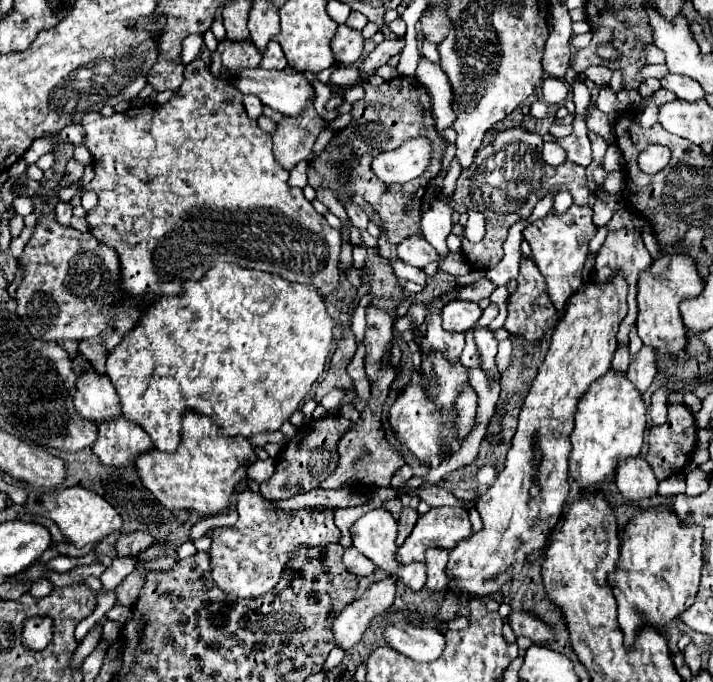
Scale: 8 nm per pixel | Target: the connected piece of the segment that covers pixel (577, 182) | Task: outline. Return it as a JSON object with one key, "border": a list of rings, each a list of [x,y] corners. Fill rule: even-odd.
{"border":[[[508,128],[498,132],[496,140],[484,148],[480,148],[474,156],[474,164],[470,168],[464,168],[458,182],[456,190],[452,194],[454,202],[464,204],[470,210],[478,210],[486,218],[486,236],[478,244],[472,242],[462,242],[462,252],[466,256],[466,262],[472,268],[488,268],[492,264],[498,264],[504,256],[502,244],[506,242],[508,230],[512,224],[518,220],[528,218],[528,214],[534,210],[536,202],[542,200],[546,194],[556,194],[556,192],[570,192],[574,202],[578,206],[586,206],[590,202],[590,182],[586,178],[586,168],[578,166],[574,162],[564,162],[562,166],[554,168],[542,160],[542,136],[530,134],[528,130],[522,128]],[[494,172],[508,172],[508,190],[504,194],[486,194],[490,190],[482,182],[492,182],[490,178]]]}

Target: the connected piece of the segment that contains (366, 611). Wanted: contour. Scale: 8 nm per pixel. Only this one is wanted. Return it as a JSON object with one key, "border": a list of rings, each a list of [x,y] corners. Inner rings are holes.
{"border":[[[394,578],[374,582],[362,594],[362,598],[354,600],[350,606],[346,606],[342,610],[342,614],[332,624],[334,644],[338,648],[342,648],[346,652],[352,646],[356,646],[360,642],[362,634],[366,632],[368,624],[392,606],[394,594],[396,594],[394,582],[396,582]]]}

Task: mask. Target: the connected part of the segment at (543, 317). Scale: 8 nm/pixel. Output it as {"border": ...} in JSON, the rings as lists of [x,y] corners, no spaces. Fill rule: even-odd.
{"border":[[[522,256],[520,260],[520,281],[518,282],[518,288],[516,292],[509,298],[508,303],[508,318],[506,318],[506,324],[504,328],[510,332],[510,334],[518,334],[522,338],[526,338],[528,342],[538,342],[544,338],[546,332],[550,332],[556,322],[558,322],[558,312],[546,292],[546,282],[542,278],[542,274],[538,272],[538,266],[534,264],[532,258],[526,258]]]}

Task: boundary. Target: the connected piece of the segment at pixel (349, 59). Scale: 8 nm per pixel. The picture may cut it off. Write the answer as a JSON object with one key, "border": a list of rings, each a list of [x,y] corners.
{"border":[[[340,24],[332,40],[332,52],[336,56],[336,62],[342,62],[342,64],[356,62],[362,54],[362,48],[364,48],[362,32],[350,28],[348,24]]]}

